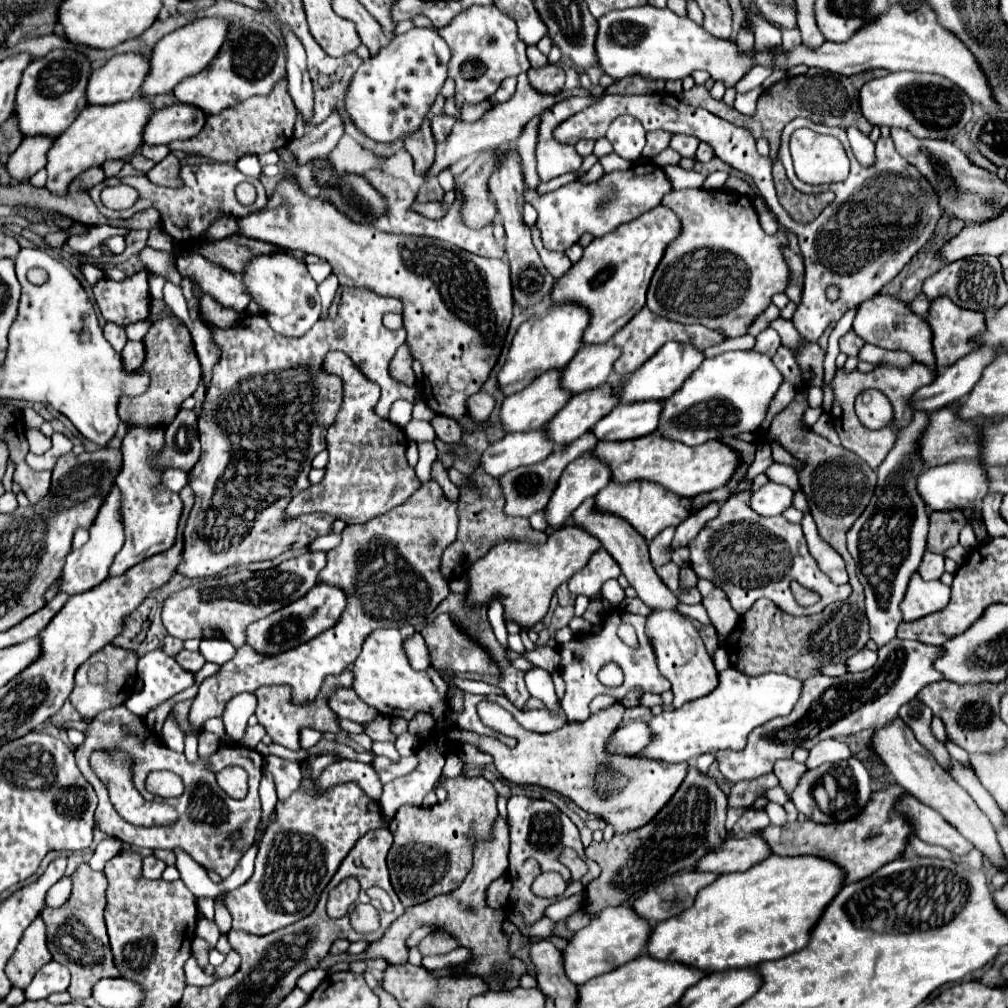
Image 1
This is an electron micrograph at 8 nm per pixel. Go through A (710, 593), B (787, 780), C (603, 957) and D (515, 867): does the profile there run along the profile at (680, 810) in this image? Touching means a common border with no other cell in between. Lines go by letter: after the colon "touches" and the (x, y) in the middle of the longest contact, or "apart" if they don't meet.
A: apart
B: apart
C: touches (607, 907)
D: touches (596, 863)

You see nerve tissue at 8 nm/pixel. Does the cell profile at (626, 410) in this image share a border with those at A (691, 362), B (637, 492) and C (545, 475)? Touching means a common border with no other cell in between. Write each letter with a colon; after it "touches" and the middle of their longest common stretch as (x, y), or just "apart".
A: touches (642, 400)
B: apart
C: touches (594, 435)

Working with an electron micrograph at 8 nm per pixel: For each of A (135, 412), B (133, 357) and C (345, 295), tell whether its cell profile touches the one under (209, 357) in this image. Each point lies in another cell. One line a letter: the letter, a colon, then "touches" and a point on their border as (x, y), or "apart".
A: touches (199, 361)
B: apart
C: touches (220, 354)

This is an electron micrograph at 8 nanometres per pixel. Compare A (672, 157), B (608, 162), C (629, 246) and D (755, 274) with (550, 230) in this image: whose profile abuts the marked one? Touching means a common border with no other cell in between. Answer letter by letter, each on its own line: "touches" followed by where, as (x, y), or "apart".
A: touches (657, 165)
B: touches (619, 170)
C: touches (627, 222)
D: touches (664, 195)

